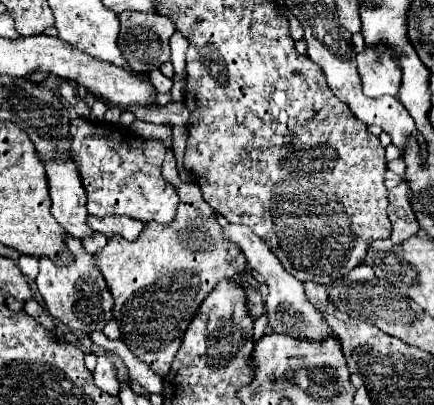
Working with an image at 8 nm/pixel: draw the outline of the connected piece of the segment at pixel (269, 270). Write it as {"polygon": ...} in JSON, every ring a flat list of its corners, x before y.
{"polygon":[[227,224,225,226,225,236,231,238,233,242,237,242,247,258,249,268,257,270,263,278,265,284,269,288,269,296,265,300,267,306,267,316,269,316,269,326,273,328,273,332,279,334,289,334,293,338,305,338,305,340,313,340,313,342,321,342,321,338,325,338,325,334,331,332,327,320,323,314,317,312,317,308,305,298,305,290,303,290,303,282,299,282,297,278,293,278,279,262,279,258,267,248,267,244,253,234,247,226,243,224]]}

